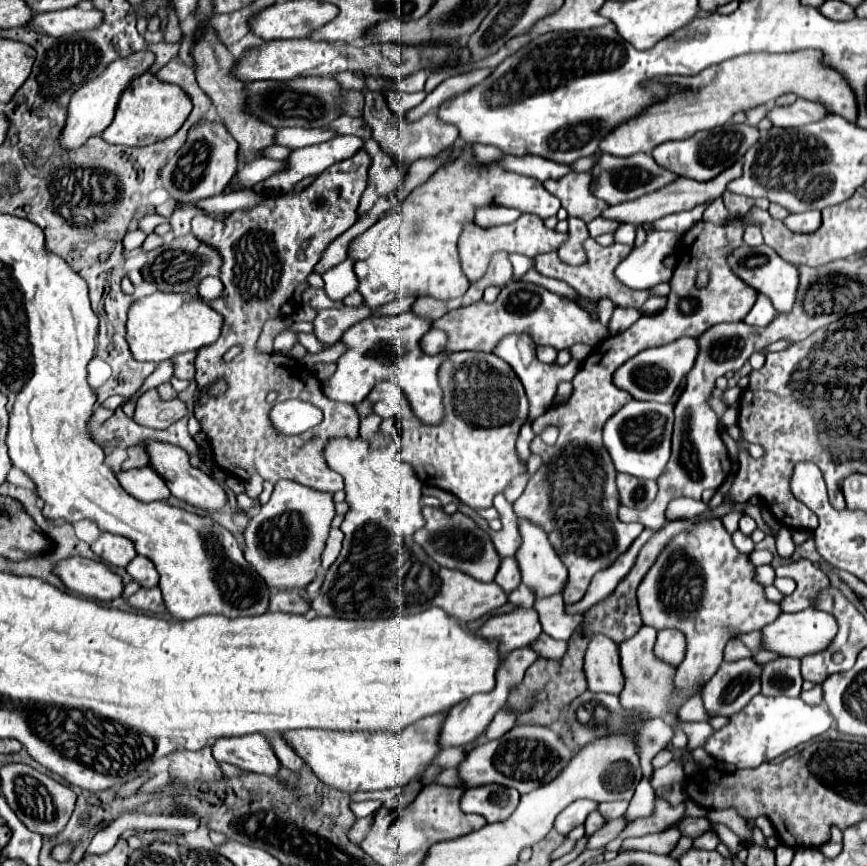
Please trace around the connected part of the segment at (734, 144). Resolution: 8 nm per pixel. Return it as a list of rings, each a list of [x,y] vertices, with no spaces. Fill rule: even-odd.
[[[725,124],[723,128],[703,130],[697,132],[693,138],[677,140],[677,142],[663,142],[653,150],[653,158],[659,166],[679,172],[679,176],[693,178],[693,180],[711,180],[731,164],[735,164],[743,154],[759,140],[759,130],[749,124]]]

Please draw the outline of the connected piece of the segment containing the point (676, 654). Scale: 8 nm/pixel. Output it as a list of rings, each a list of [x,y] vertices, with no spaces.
[[[659,630],[655,642],[655,656],[671,666],[679,666],[685,656],[685,636],[679,630]]]

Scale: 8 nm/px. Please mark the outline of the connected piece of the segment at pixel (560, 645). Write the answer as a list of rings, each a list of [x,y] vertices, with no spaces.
[[[545,632],[531,644],[531,648],[535,648],[535,652],[539,652],[541,658],[551,658],[551,660],[561,660],[563,654],[567,652],[567,642],[557,642],[551,636],[547,636]]]

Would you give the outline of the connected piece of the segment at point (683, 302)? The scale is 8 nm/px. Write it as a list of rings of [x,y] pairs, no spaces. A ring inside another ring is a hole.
[[[743,218],[719,226],[701,220],[689,232],[685,232],[681,238],[685,246],[681,246],[683,254],[679,254],[679,266],[673,270],[667,306],[657,314],[643,314],[623,334],[603,340],[587,356],[579,374],[575,376],[571,398],[565,404],[559,404],[555,410],[547,410],[531,424],[533,432],[539,434],[547,424],[557,422],[561,426],[561,434],[553,446],[543,444],[539,436],[533,438],[531,452],[539,454],[543,462],[529,478],[519,500],[513,504],[513,512],[519,518],[531,520],[543,528],[557,556],[567,566],[569,578],[563,588],[565,604],[579,602],[585,596],[593,574],[609,568],[643,530],[643,524],[625,524],[617,516],[617,470],[601,440],[603,424],[629,400],[633,400],[631,394],[619,390],[613,384],[613,372],[641,350],[669,344],[681,336],[697,338],[715,324],[741,322],[747,316],[749,308],[755,304],[757,292],[743,284],[743,280],[739,280],[727,268],[729,250],[735,250],[743,244],[745,224],[747,220]],[[701,270],[709,272],[709,282],[707,286],[697,288],[695,280]]]

